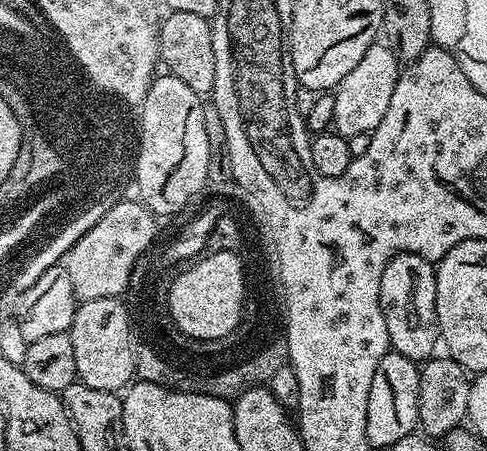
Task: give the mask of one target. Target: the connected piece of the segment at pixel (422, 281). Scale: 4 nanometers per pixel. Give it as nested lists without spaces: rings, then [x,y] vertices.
[[[402,252],[388,262],[381,274],[379,301],[389,330],[389,342],[394,352],[416,362],[430,360],[440,343],[435,270],[432,261],[412,252]]]

